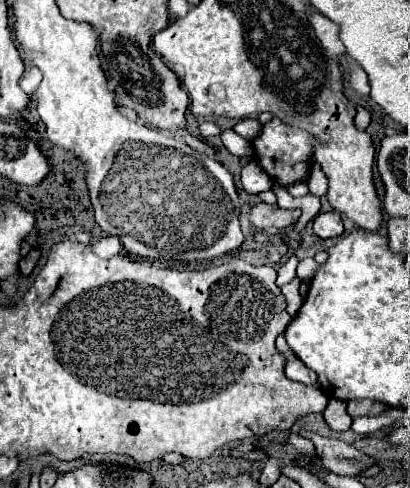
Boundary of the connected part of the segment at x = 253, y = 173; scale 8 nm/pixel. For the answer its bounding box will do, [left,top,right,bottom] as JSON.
[242,163,274,195]

